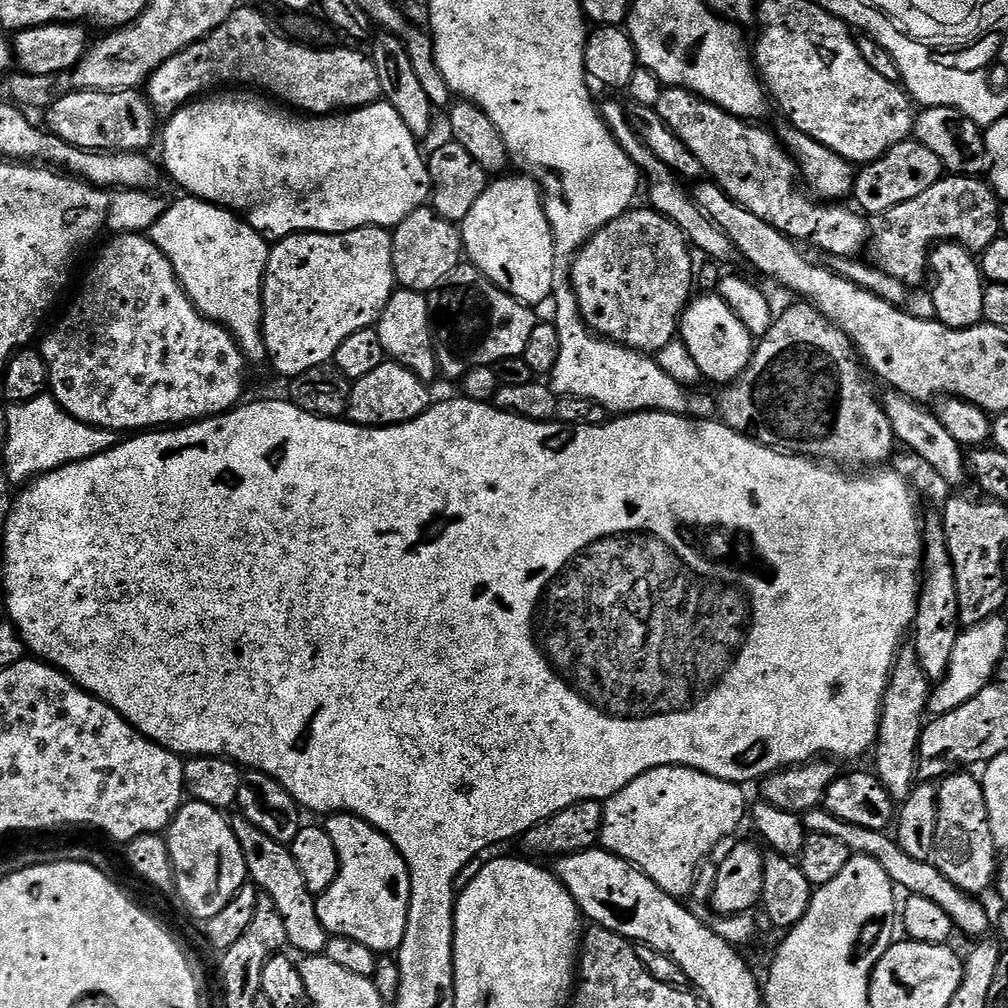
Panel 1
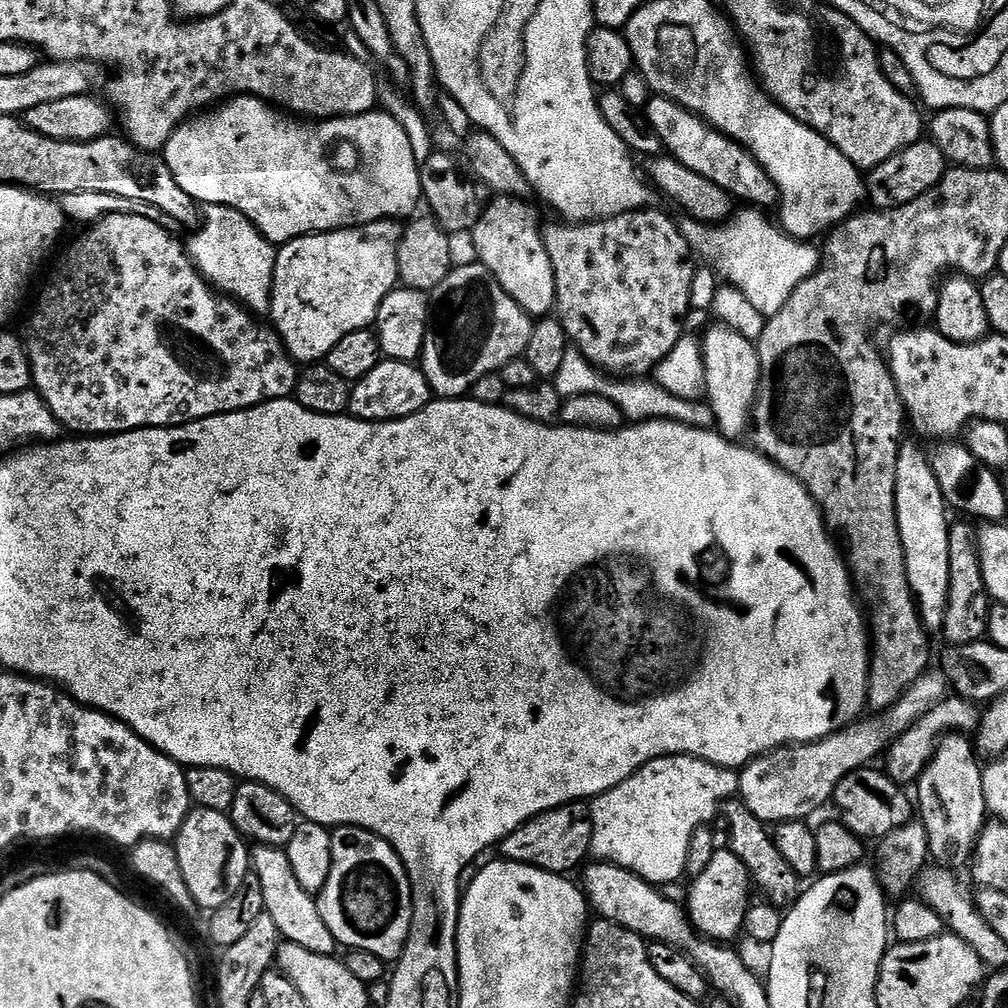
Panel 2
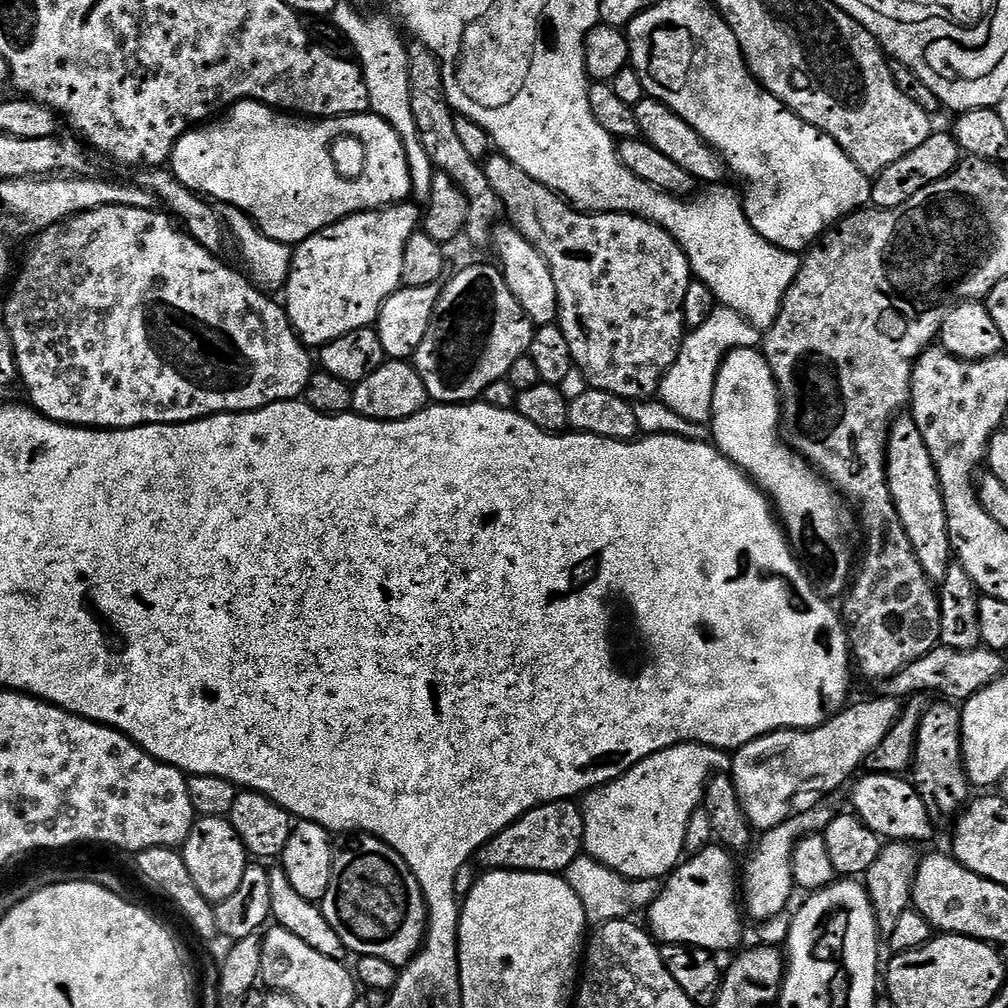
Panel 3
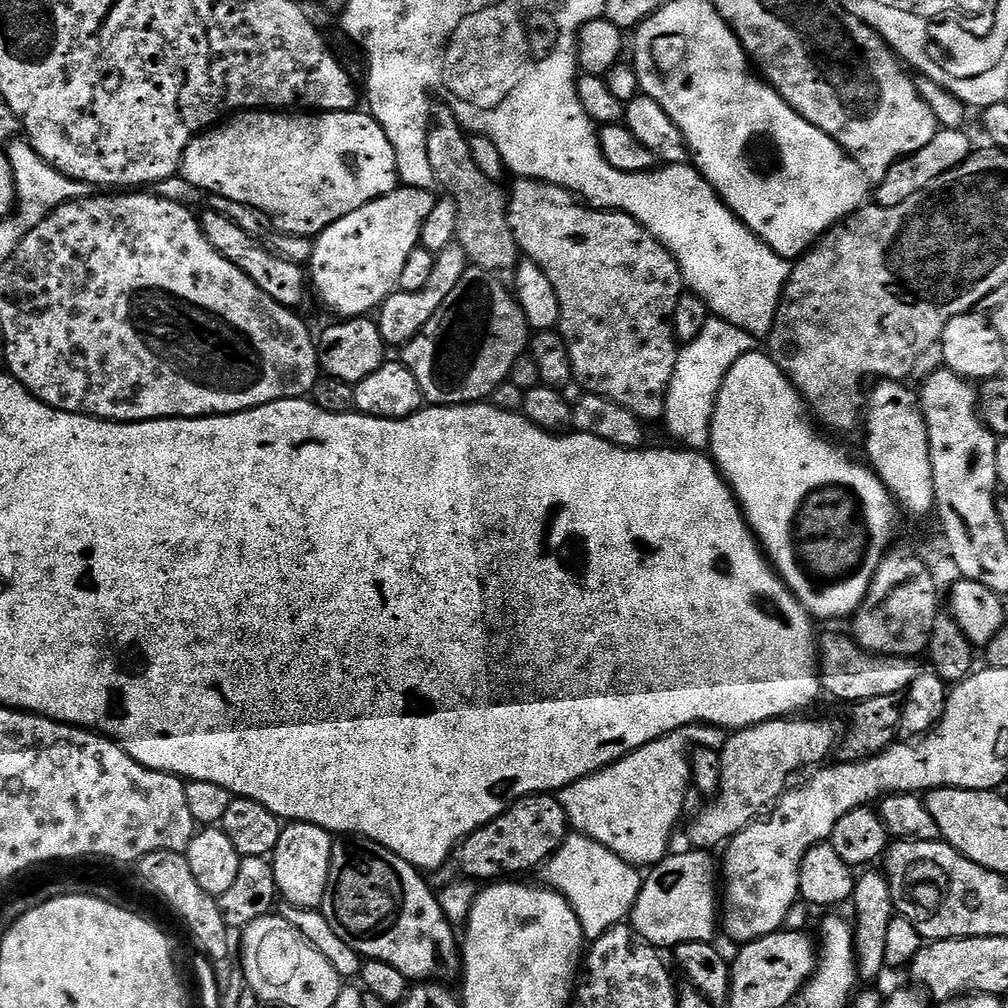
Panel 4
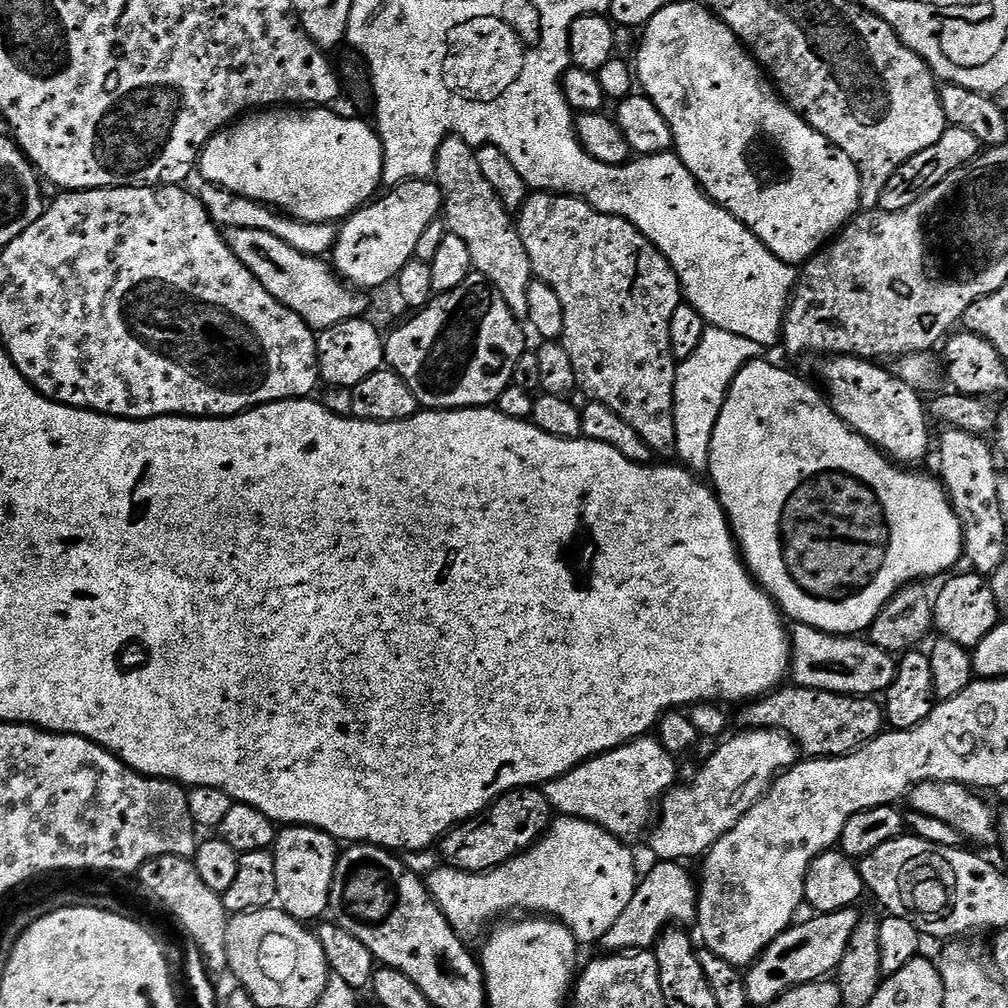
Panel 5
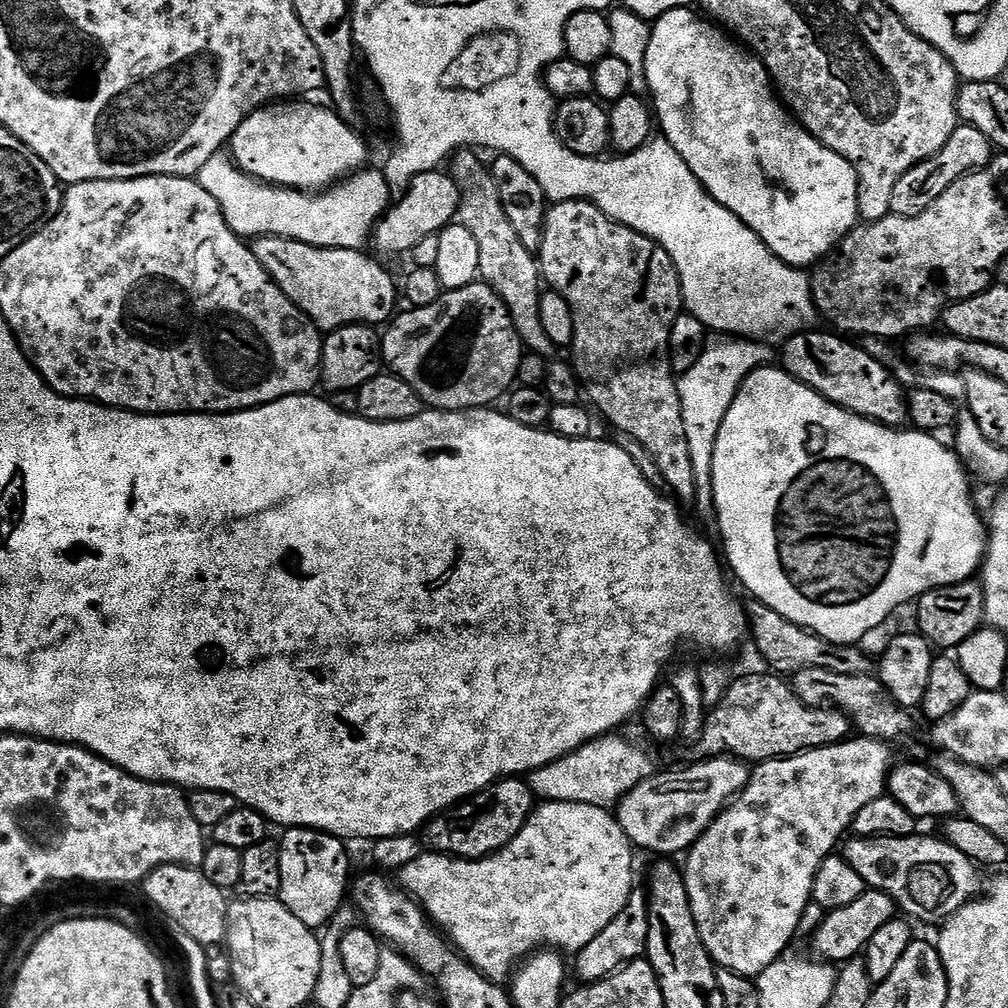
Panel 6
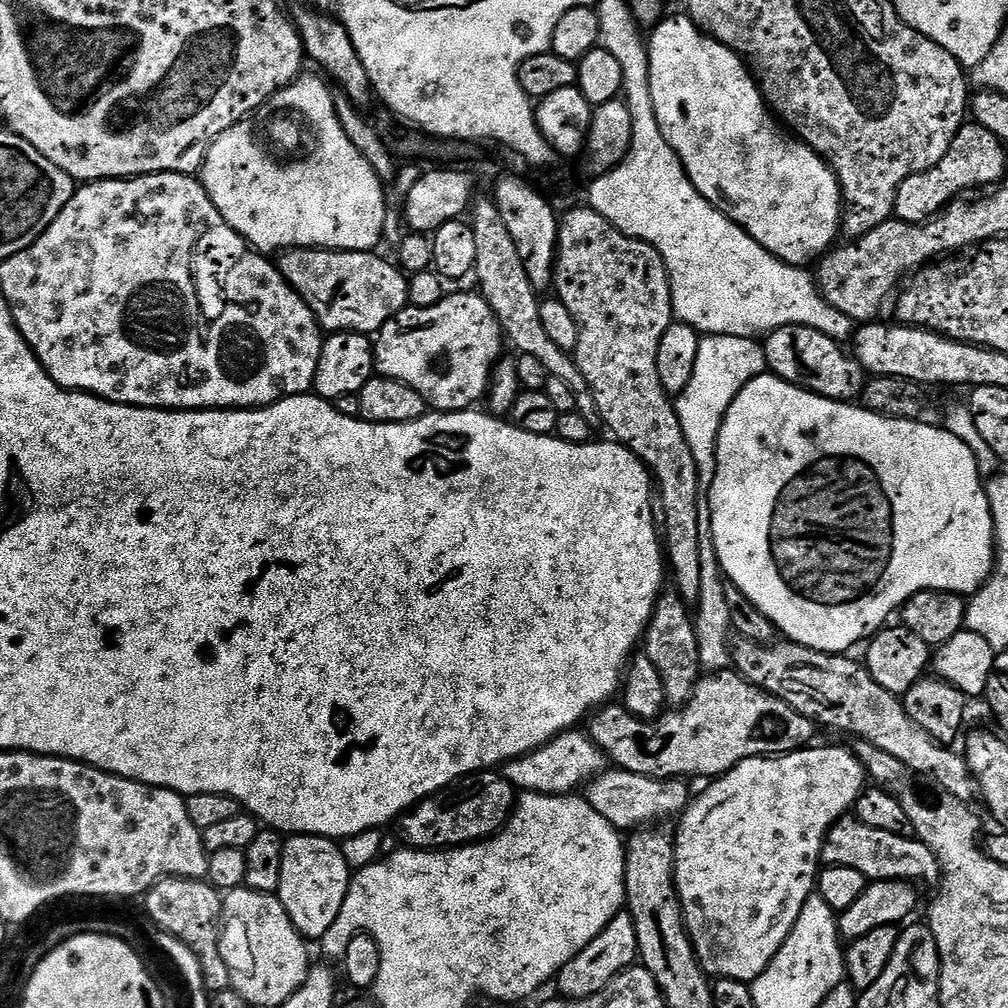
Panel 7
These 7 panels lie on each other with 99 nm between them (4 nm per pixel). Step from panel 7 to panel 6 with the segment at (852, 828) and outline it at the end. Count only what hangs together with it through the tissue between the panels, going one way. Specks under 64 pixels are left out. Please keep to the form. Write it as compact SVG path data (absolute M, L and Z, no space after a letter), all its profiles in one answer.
M917 834L862 836L850 840L842 848L844 860L850 862L858 874L862 874L869 889L887 894L896 902L897 909L913 921L939 925L966 906L969 900L981 895L981 869L970 858L966 858L962 850L943 838L935 840L932 836Z

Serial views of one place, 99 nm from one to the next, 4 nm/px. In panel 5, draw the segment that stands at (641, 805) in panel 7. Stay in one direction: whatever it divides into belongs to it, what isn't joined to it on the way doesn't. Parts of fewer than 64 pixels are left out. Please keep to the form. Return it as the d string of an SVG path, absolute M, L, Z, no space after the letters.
M757 728L741 733L741 736L730 737L701 766L692 784L674 786L659 801L658 819L647 837L657 861L689 862L695 856L703 857L714 842L718 842L718 838L730 831L742 814L754 806L754 802L768 793L777 775L798 762L798 745L785 732Z

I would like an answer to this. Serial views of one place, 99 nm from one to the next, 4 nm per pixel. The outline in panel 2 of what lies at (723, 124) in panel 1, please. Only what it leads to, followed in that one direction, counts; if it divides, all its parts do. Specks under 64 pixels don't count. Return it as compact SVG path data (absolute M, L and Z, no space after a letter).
M653 95L647 106L648 121L654 126L654 134L664 144L664 152L674 157L682 166L710 178L714 186L722 186L729 196L740 202L747 202L760 210L768 210L778 200L776 184L766 174L766 170L736 140L731 140L717 128L707 124L701 116L686 110L678 102L665 96Z

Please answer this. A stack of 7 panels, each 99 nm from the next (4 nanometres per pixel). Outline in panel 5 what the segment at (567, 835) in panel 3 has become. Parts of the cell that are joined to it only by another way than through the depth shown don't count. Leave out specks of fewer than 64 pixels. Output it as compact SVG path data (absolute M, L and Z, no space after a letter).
M539 787L515 788L502 794L486 810L463 820L439 841L443 863L459 872L488 872L520 852L526 852L552 825L554 813L546 794Z

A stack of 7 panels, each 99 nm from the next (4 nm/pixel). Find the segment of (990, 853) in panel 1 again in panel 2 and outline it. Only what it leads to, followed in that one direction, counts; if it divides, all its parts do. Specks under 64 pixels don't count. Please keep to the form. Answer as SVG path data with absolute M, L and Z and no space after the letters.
M950 732L936 743L936 753L932 755L926 770L922 770L920 779L914 785L914 796L918 801L918 819L926 826L928 835L928 855L937 865L960 870L963 864L965 867L971 861L975 853L976 840L990 816L982 790L983 772L984 768L978 759L973 741L963 732Z

